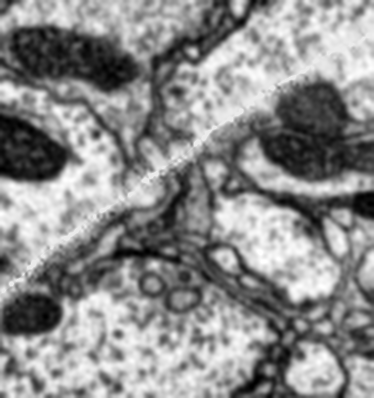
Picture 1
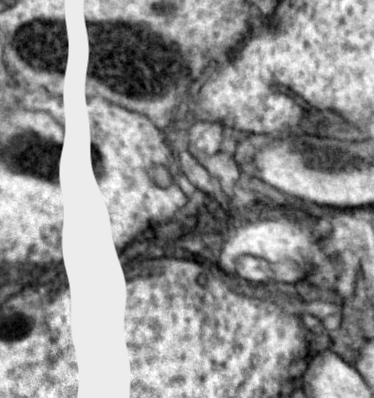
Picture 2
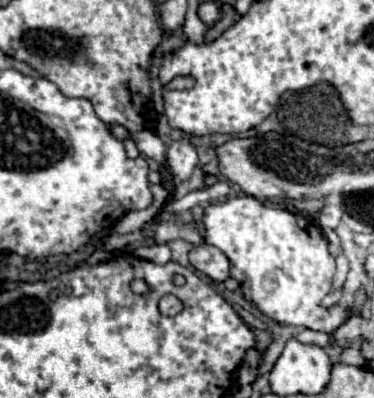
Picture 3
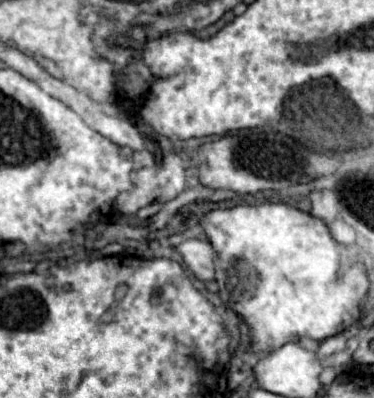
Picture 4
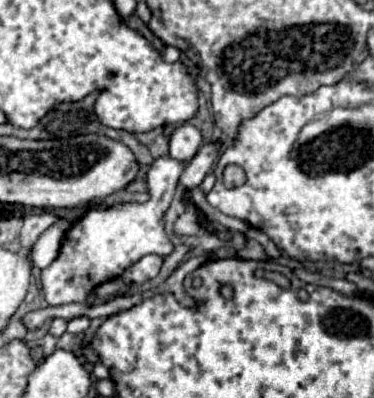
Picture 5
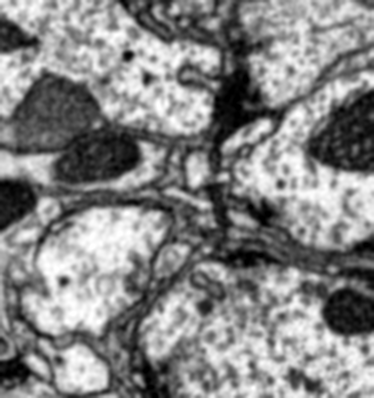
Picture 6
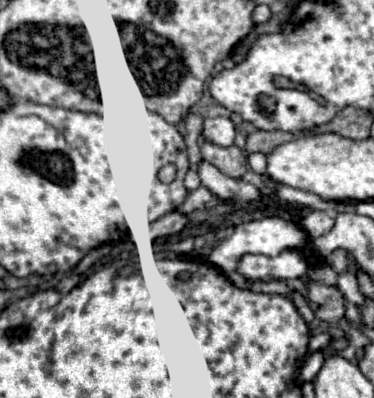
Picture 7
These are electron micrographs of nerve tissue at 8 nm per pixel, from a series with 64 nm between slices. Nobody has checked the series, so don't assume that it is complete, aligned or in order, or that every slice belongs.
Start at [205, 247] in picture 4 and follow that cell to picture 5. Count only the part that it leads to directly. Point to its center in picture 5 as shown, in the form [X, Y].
[149, 266]

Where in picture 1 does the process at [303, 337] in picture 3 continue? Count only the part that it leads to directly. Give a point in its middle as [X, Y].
[324, 328]

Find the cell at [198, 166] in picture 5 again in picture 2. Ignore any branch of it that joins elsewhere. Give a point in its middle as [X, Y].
[201, 178]

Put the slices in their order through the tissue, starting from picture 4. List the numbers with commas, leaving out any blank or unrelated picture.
4, 6, 3, 1, 5, 2, 7

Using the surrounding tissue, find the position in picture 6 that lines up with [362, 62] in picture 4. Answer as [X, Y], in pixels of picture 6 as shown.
[11, 62]

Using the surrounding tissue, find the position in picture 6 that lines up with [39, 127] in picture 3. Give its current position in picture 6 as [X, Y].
[334, 127]

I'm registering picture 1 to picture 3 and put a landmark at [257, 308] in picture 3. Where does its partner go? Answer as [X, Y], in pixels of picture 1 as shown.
[264, 303]

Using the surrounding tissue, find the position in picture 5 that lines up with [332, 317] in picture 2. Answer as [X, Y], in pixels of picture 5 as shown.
[59, 318]

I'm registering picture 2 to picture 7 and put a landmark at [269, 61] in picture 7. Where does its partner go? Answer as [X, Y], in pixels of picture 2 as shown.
[261, 65]

